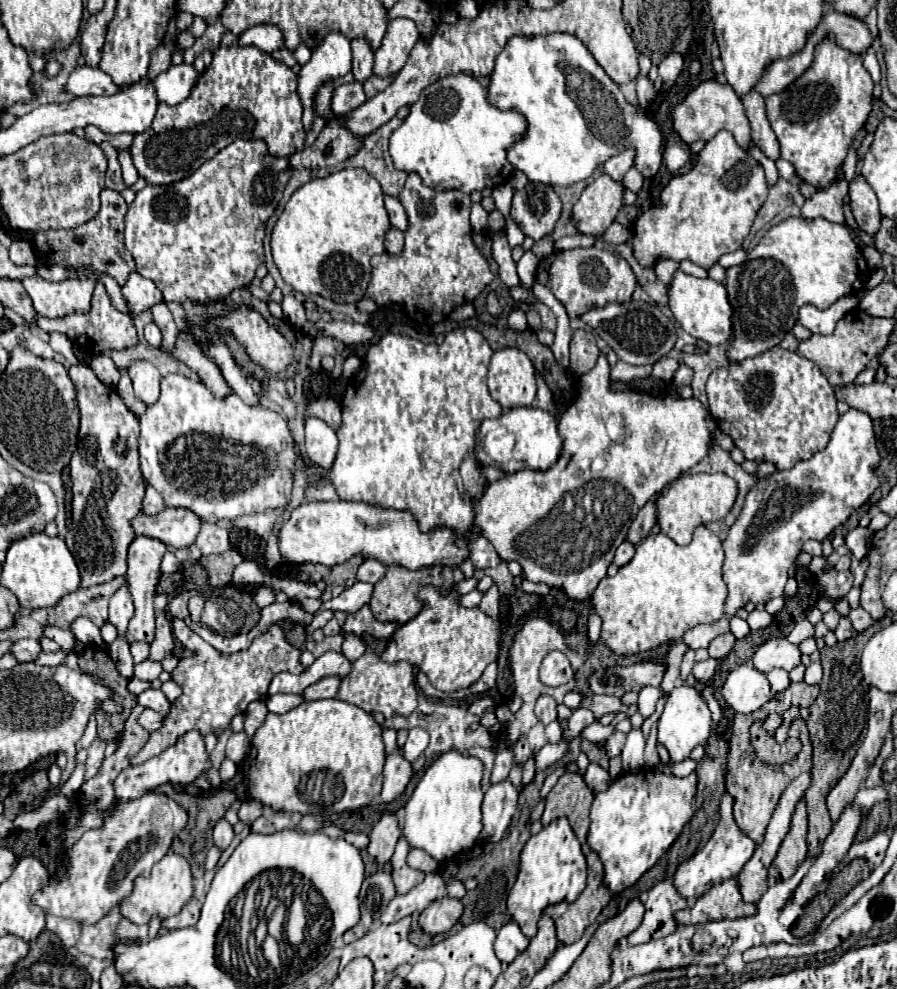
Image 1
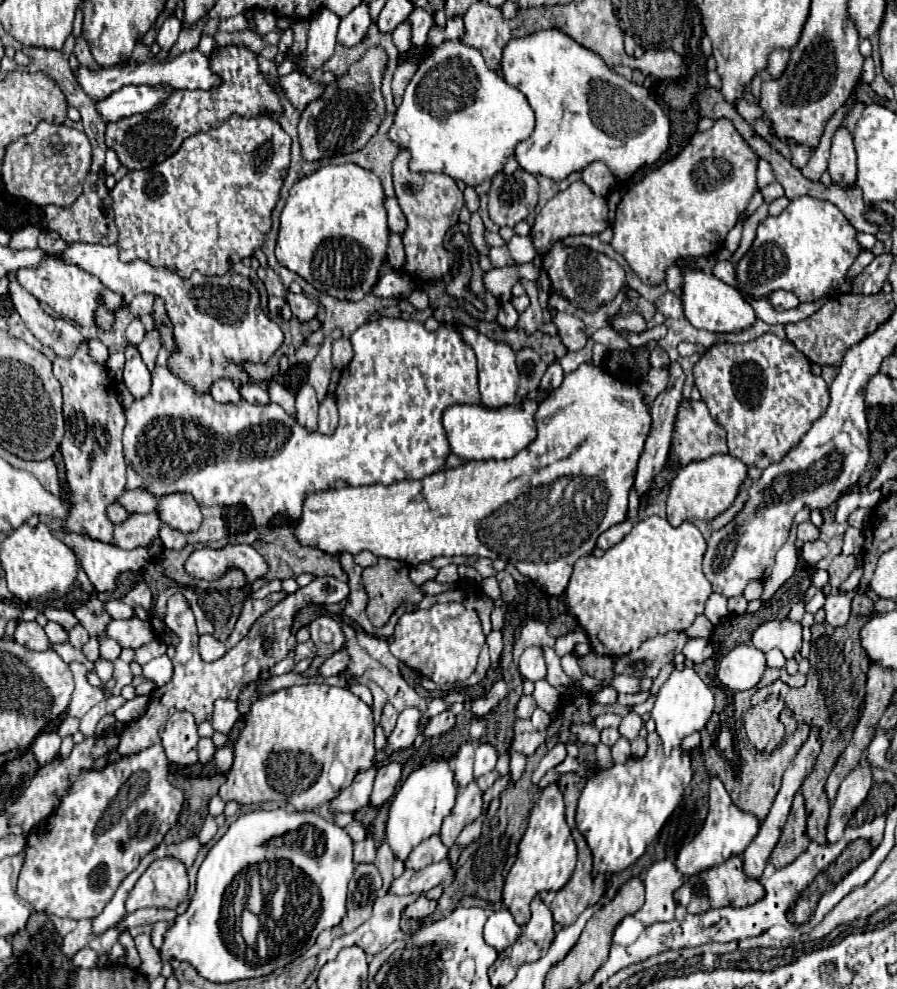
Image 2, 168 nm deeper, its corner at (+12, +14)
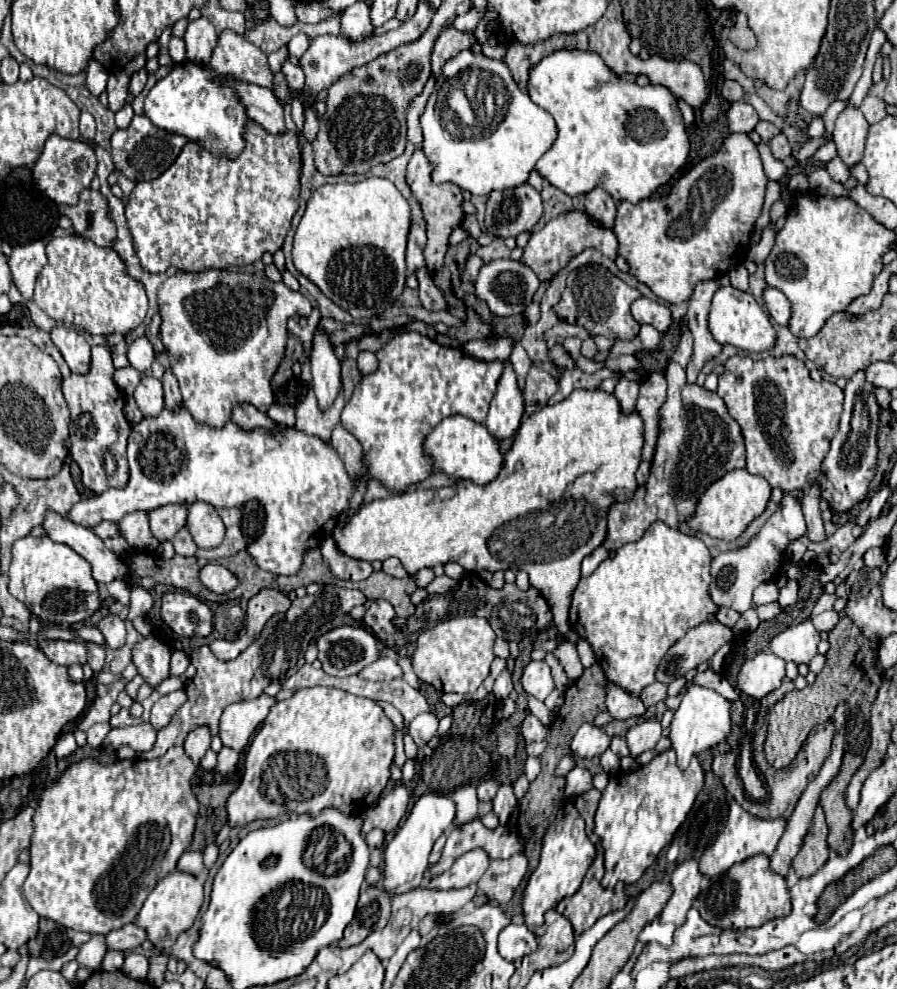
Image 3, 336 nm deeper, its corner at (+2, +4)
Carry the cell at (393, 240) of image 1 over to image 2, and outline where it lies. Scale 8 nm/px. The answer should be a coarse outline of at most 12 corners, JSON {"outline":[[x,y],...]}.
{"outline":[[390,234],[388,266],[404,266],[404,246],[398,234]]}

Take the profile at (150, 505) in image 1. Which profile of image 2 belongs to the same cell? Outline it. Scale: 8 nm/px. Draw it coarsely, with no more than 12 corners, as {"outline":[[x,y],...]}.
{"outline":[[126,490],[118,504],[126,512],[152,512],[156,498],[146,490]]}

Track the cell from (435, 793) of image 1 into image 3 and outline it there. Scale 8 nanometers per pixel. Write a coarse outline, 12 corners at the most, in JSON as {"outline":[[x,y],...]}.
{"outline":[[428,792],[384,850],[384,888],[422,884],[456,804]]}

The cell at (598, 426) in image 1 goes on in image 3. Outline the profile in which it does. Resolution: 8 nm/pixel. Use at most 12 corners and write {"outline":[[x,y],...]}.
{"outline":[[576,388],[486,486],[362,504],[350,558],[524,570],[558,642],[644,422]]}

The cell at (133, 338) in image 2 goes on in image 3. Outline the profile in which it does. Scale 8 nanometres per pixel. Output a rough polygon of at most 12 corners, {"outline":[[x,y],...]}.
{"outline":[[146,336],[130,344],[126,356],[138,372],[154,360],[154,348]]}

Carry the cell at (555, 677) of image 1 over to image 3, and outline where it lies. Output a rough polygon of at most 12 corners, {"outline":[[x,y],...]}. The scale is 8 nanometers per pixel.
{"outline":[[532,660],[522,674],[528,696],[544,700],[554,690],[550,668]]}

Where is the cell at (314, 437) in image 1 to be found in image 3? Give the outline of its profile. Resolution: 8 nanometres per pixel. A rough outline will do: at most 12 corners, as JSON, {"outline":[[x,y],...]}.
{"outline":[[322,330],[314,332],[310,362],[318,408],[334,402],[340,360]]}

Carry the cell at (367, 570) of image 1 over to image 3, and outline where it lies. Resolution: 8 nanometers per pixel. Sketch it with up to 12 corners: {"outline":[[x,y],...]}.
{"outline":[[396,558],[382,562],[382,572],[406,578],[408,572]]}

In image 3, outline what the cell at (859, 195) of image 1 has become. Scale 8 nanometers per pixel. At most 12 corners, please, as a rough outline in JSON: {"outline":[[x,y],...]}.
{"outline":[[858,108],[838,116],[832,140],[848,170],[862,162],[868,122]]}

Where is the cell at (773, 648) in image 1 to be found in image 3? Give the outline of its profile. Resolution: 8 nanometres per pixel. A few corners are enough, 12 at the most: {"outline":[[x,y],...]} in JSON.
{"outline":[[810,620],[790,626],[770,642],[782,660],[808,664],[820,632]]}

